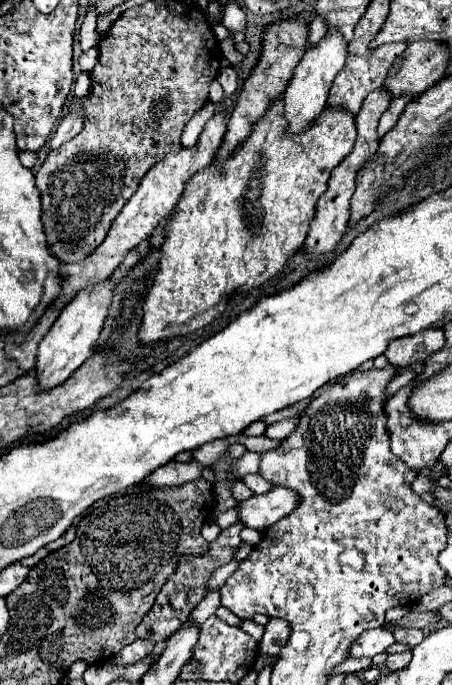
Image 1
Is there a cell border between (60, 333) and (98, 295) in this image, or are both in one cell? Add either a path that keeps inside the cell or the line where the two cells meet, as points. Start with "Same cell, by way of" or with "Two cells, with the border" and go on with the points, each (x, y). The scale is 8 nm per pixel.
Same cell, by way of (84, 319)

